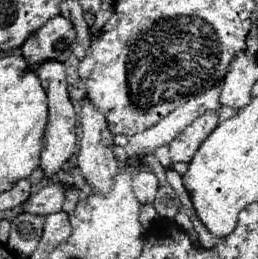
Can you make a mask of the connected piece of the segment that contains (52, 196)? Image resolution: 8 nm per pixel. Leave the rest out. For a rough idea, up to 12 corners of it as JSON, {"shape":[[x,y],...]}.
{"shape":[[46,184],[22,206],[48,216],[62,210],[64,186]]}

